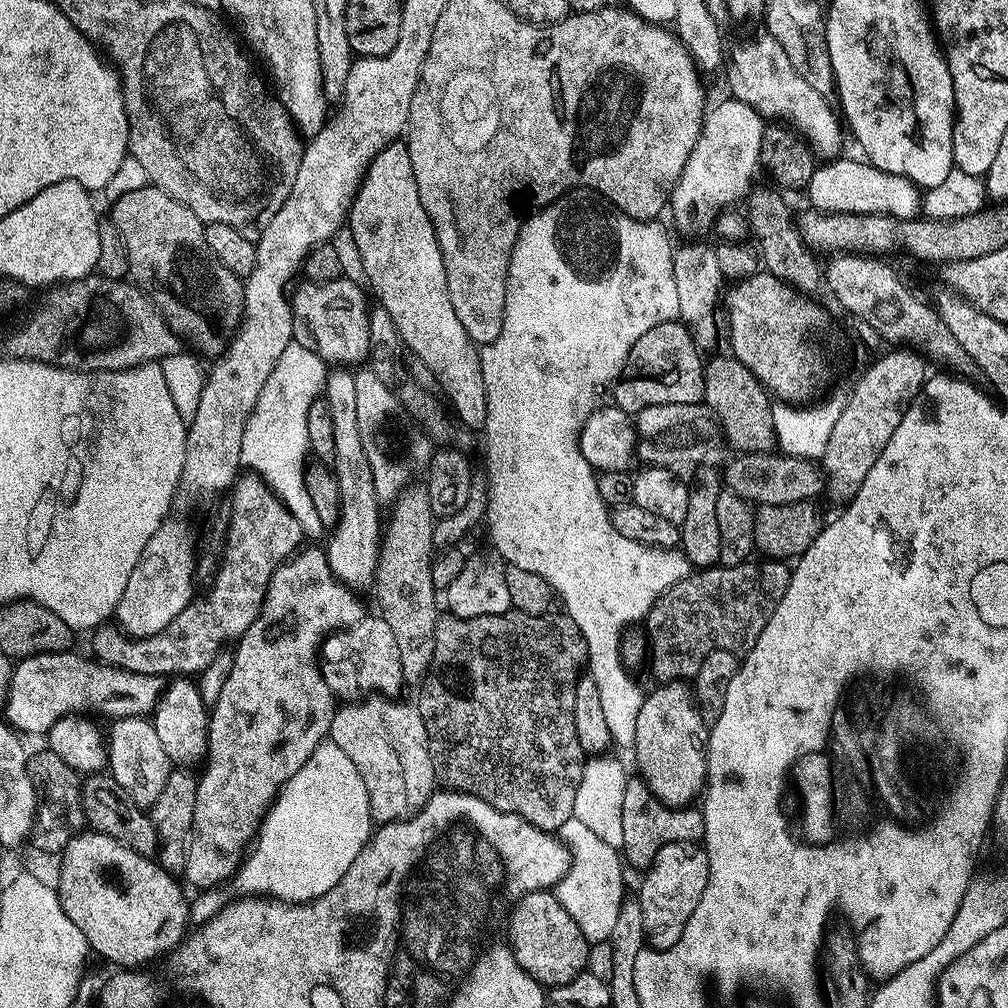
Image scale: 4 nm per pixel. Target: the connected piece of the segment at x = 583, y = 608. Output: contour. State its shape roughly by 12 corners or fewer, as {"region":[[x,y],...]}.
{"region":[[659,219],[521,223],[479,349],[486,525],[564,603],[617,749],[624,627],[693,566],[614,530],[580,431],[679,317]]}

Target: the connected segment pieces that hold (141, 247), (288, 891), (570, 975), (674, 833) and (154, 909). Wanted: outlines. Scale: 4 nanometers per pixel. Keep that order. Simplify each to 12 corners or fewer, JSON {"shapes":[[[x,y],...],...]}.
{"shapes":[[[155,186],[111,201],[136,287],[219,356],[244,280],[194,210]],[[319,744],[277,792],[236,884],[310,904],[373,831],[366,782]],[[551,891],[511,905],[506,940],[545,989],[587,969],[590,941]],[[639,778],[622,801],[622,856],[647,870],[670,842],[706,836],[696,806],[671,808]],[[82,830],[59,853],[61,908],[120,970],[189,931],[181,881]]]}

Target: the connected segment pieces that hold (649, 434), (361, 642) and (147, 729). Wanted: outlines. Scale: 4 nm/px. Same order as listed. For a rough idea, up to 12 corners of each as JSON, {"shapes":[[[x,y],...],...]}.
{"shapes":[[[708,405],[635,413],[641,465],[699,465],[722,436]],[[379,614],[325,636],[318,667],[332,695],[396,698],[405,687]],[[151,719],[107,733],[108,768],[145,810],[174,765]]]}

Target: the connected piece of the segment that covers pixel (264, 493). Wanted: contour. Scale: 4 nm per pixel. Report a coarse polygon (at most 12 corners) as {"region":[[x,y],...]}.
{"region":[[237,476],[208,597],[141,640],[91,636],[97,661],[188,678],[260,613],[301,547],[294,515]]}

